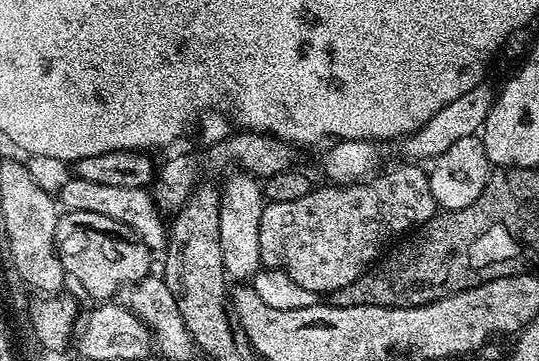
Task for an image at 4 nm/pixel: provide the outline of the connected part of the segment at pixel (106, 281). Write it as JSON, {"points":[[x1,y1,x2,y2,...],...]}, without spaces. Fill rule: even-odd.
{"points":[[66,211,59,214,56,225,56,249,62,267,71,280,75,279,94,301,110,301,122,288,139,283,151,274,152,252,138,239,138,234,128,225,101,213,76,213]]}

